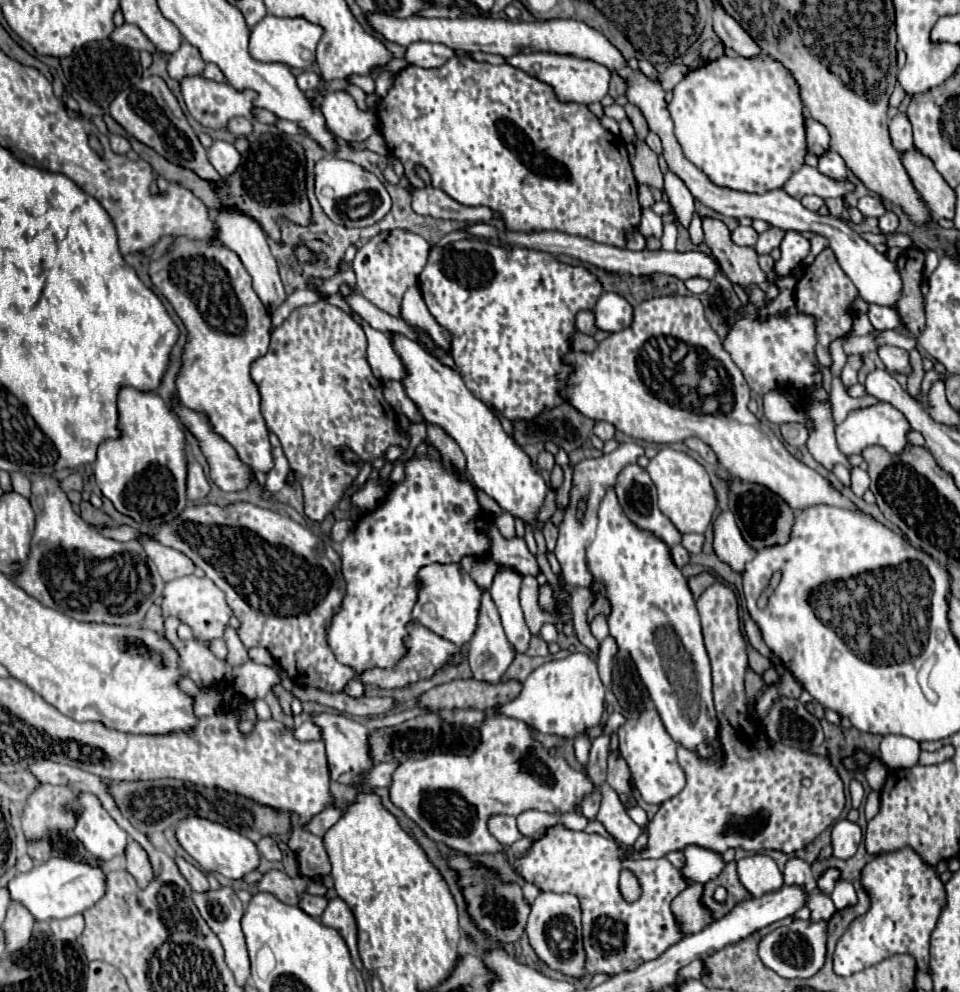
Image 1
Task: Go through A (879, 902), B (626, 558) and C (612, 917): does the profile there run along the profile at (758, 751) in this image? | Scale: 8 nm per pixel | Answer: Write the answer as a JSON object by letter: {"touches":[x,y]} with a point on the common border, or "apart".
{"A":"apart","B":{"touches":[715,718]},"C":{"touches":[640,858]}}

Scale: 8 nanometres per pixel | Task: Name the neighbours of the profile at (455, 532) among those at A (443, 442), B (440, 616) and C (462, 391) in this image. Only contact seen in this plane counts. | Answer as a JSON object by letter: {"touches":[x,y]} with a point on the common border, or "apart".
{"A":{"touches":[443,456]},"B":{"touches":[419,582]},"C":{"touches":[471,480]}}

